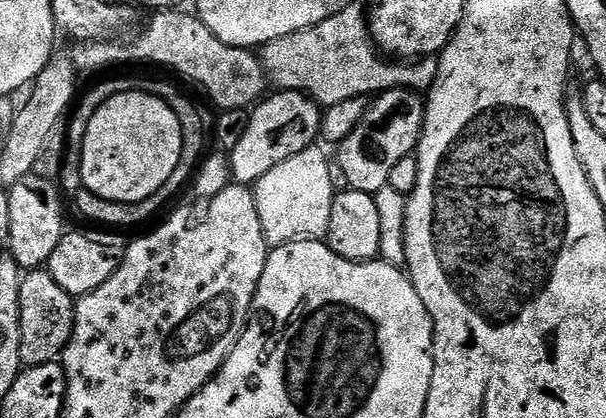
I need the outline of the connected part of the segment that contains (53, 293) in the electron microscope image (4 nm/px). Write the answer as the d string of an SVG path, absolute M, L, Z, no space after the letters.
M49 268L31 269L23 276L20 287L20 359L23 366L57 362L70 342L74 330L75 298L52 279Z

